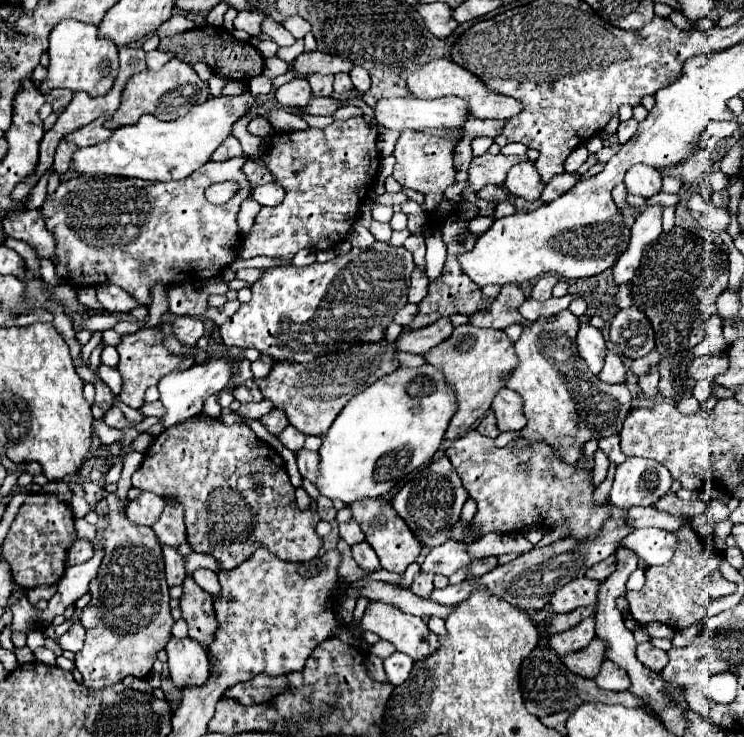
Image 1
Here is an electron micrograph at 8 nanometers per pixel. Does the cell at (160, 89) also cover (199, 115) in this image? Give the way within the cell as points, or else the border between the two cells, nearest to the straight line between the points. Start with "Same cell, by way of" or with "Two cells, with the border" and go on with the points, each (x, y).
Two cells, with the border (112, 131), (136, 124), (139, 118), (145, 114), (156, 116), (162, 121), (176, 120), (185, 115), (193, 106), (208, 100), (210, 95)

